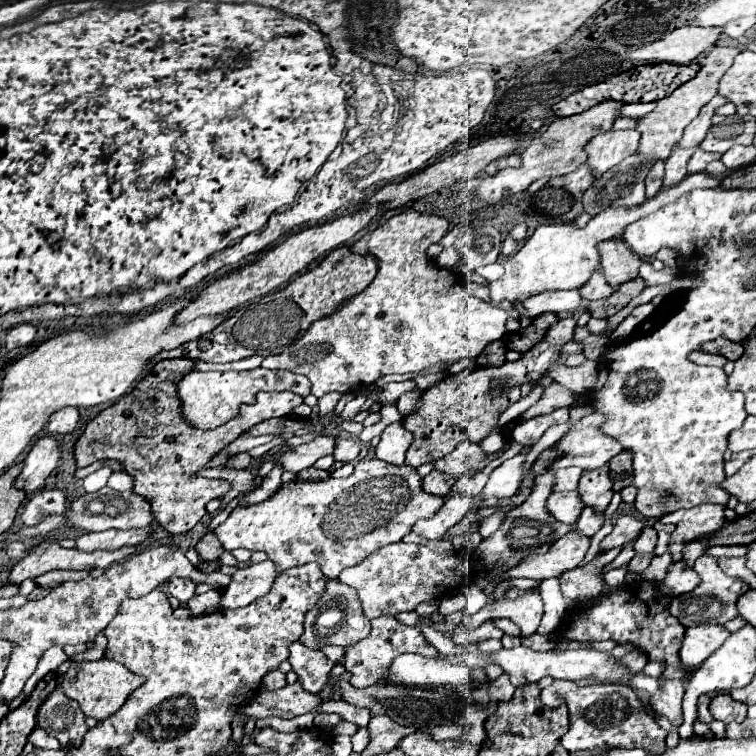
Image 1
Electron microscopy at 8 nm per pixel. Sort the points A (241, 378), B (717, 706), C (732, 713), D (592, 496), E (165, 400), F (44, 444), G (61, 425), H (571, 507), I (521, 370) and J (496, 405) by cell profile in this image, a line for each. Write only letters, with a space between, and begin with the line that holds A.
A
B C
D
E
F
G
H
I J

